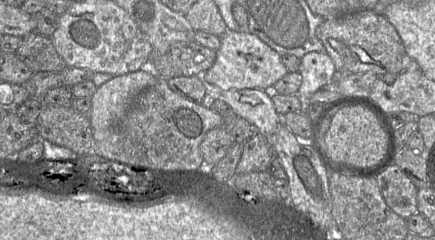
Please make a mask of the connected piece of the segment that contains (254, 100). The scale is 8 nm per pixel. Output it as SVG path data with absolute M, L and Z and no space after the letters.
M205 83L205 94L209 92L214 101L223 100L235 112L238 118L246 119L255 125L259 133L272 136L282 117L276 112L269 95L260 89L230 89L223 91L218 87Z

